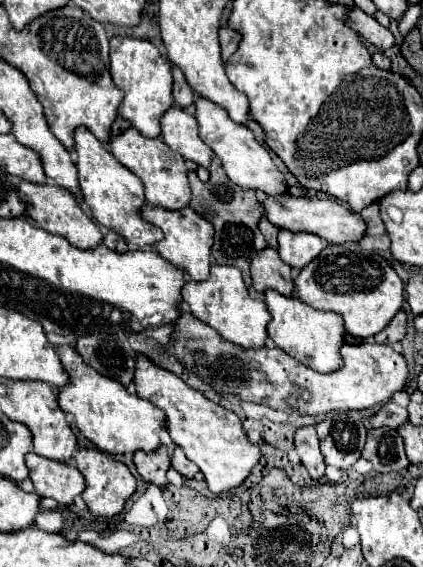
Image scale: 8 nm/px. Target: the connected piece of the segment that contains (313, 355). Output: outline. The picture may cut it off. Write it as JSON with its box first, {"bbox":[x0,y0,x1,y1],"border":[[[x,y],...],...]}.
{"bbox":[265,289,345,373],"border":[[[271,289],[265,291],[265,303],[273,317],[267,331],[279,349],[283,349],[287,355],[295,357],[299,363],[319,373],[333,373],[343,365],[343,357],[339,353],[345,339],[345,327],[341,315],[313,309],[311,305],[295,297],[283,297],[281,293]]]}

